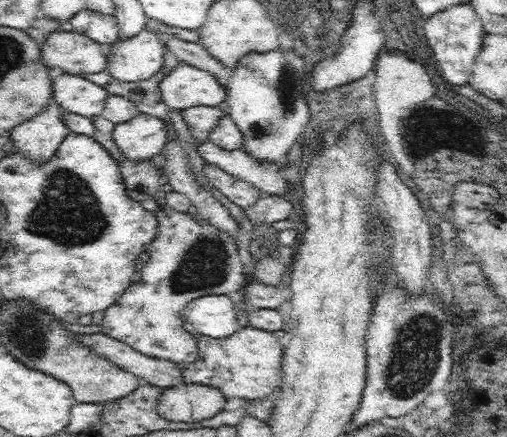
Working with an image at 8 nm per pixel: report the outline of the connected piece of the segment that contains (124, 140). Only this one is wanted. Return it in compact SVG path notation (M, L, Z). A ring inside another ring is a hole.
M145 113L133 118L114 127L113 140L125 158L131 161L150 160L165 145L169 125Z

